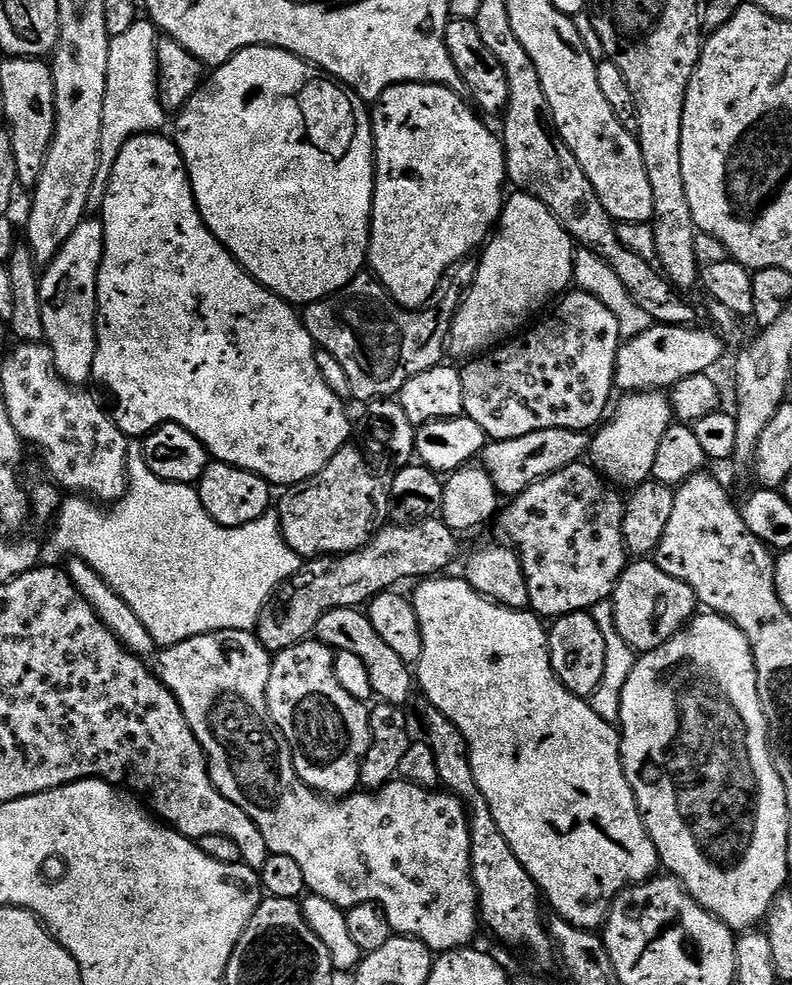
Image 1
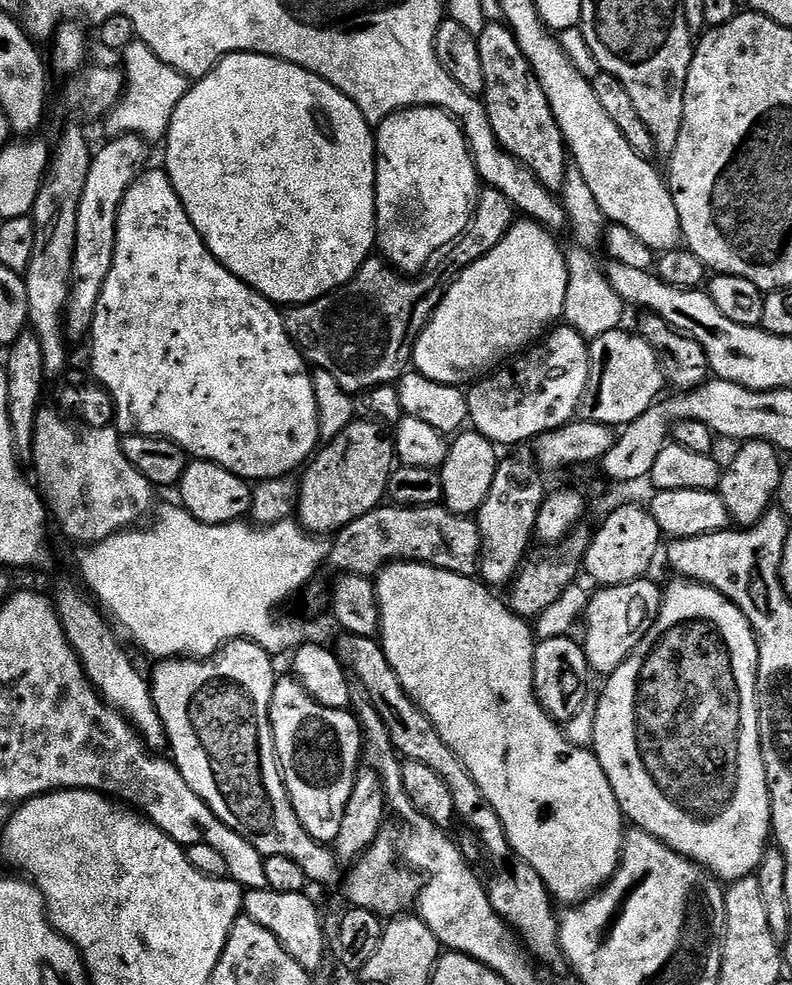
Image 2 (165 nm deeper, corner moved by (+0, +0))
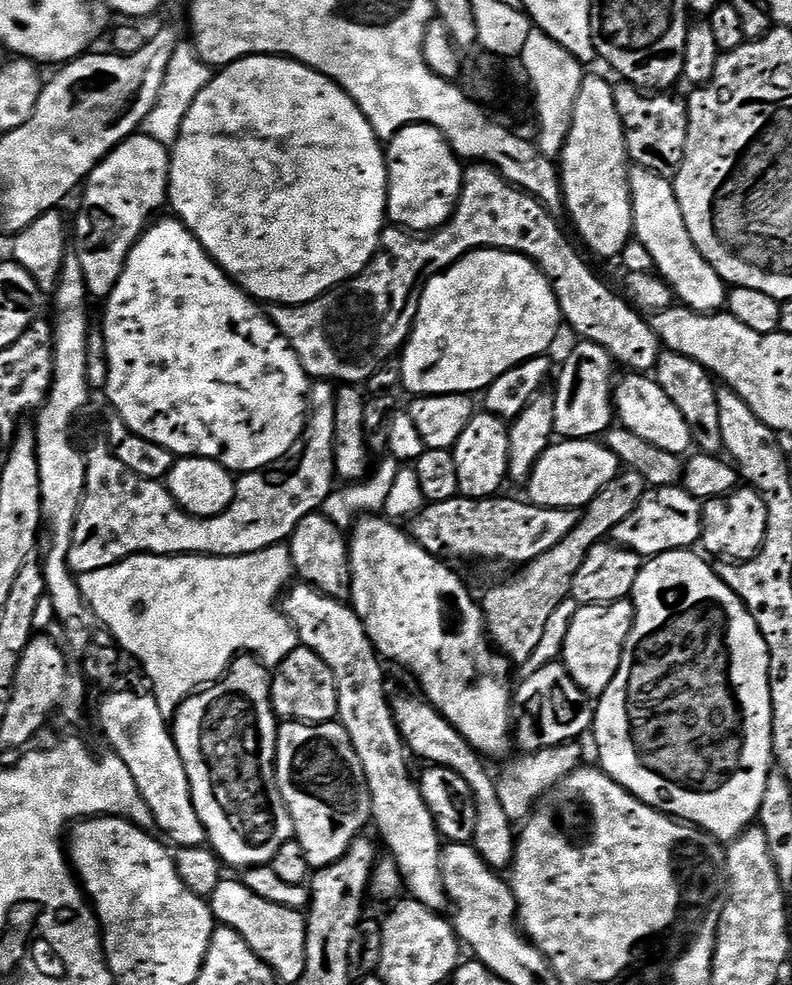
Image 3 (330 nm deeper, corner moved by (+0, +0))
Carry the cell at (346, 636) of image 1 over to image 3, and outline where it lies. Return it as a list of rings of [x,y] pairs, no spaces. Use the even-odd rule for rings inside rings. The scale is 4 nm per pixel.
[[[396,695],[391,699],[392,716],[400,731],[400,737],[404,740],[404,747],[413,757],[416,756],[428,766],[449,768],[454,774],[462,774],[474,794],[476,803],[476,817],[474,818],[474,838],[472,847],[476,853],[487,862],[490,867],[497,870],[511,869],[512,859],[516,853],[517,829],[510,818],[506,816],[505,807],[498,798],[496,780],[488,773],[488,768],[480,753],[475,752],[458,734],[458,730],[450,723],[442,713],[436,711],[426,700],[422,698],[410,698]]]

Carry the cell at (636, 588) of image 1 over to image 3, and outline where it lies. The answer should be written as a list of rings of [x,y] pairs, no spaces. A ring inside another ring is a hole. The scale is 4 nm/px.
[[[631,599],[609,604],[579,605],[566,633],[562,663],[569,672],[570,678],[577,683],[588,698],[600,697],[606,690],[606,686],[614,682],[614,674],[618,674],[626,638],[630,638],[635,617],[636,607],[632,605]]]

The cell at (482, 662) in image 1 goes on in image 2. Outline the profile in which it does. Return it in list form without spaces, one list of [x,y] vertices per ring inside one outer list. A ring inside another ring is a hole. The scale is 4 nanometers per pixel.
[[[397,562],[389,564],[383,572],[375,577],[376,597],[380,603],[380,631],[382,645],[390,666],[393,667],[405,692],[425,712],[435,724],[438,734],[442,734],[442,742],[462,758],[466,770],[478,782],[478,790],[482,790],[484,803],[491,806],[502,818],[502,826],[506,826],[506,838],[510,838],[510,846],[538,874],[542,874],[542,882],[546,882],[548,891],[561,905],[575,906],[584,903],[596,895],[612,875],[620,869],[620,858],[624,855],[624,837],[626,835],[626,817],[616,801],[614,790],[610,786],[610,778],[606,778],[606,770],[602,770],[602,762],[598,762],[596,753],[591,747],[580,748],[565,736],[565,729],[543,707],[537,697],[535,684],[535,650],[538,640],[534,635],[534,628],[525,617],[516,615],[503,599],[500,600],[489,585],[470,576],[459,576],[429,564],[413,564],[411,562]]]

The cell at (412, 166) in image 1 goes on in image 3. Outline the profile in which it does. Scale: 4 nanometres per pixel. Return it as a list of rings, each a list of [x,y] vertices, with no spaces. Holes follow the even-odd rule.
[[[428,124],[406,126],[386,144],[388,161],[388,210],[387,219],[397,228],[413,234],[431,234],[451,220],[460,191],[464,185],[464,168],[459,156],[452,152],[444,133]]]

